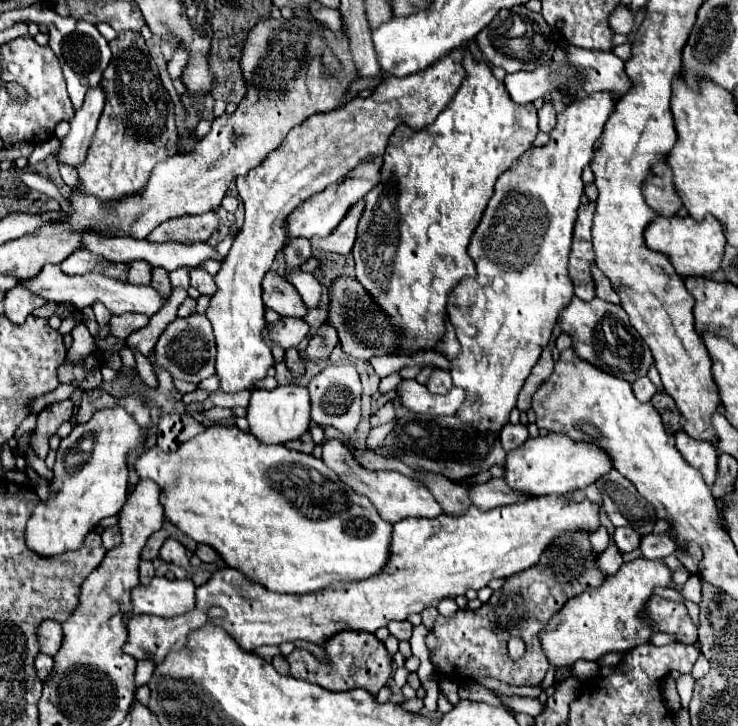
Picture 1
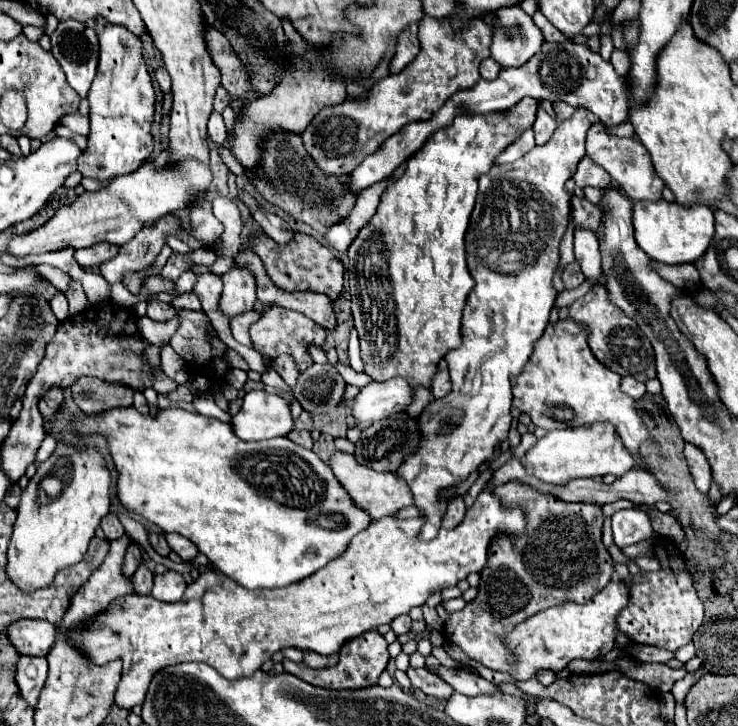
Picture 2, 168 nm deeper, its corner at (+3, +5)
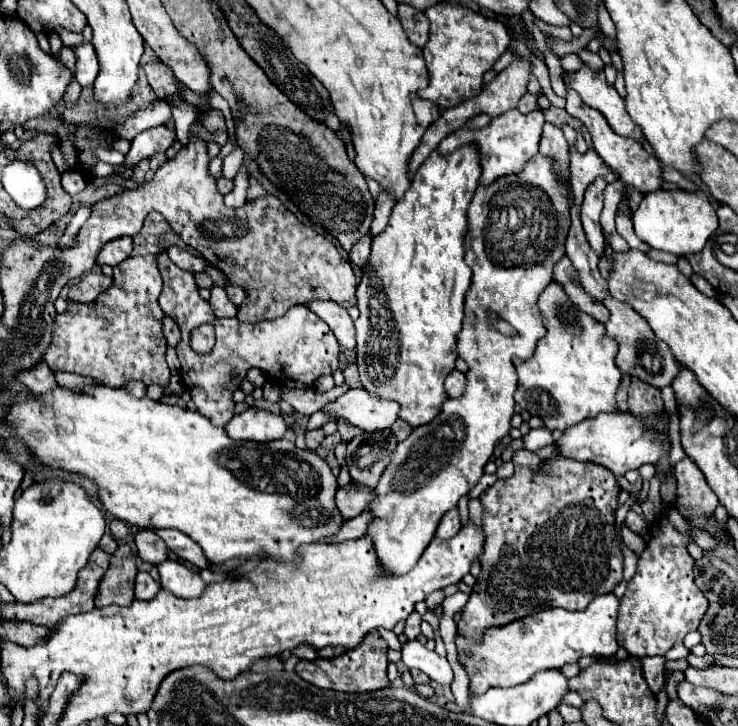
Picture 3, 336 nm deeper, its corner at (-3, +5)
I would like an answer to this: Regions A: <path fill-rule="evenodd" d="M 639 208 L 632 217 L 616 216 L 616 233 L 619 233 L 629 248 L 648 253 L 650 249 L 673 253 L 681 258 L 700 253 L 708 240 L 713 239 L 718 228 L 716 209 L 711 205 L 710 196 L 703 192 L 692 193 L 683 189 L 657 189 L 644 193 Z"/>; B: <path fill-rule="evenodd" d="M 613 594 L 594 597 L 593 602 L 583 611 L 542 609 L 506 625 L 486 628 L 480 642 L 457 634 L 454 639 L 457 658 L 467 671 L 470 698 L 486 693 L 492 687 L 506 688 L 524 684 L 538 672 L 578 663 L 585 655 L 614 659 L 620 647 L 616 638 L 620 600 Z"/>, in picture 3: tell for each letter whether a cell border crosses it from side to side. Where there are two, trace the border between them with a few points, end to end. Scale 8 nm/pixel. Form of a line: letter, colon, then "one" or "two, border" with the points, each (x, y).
A: two, border (631, 218), (634, 234), (652, 247)
B: one

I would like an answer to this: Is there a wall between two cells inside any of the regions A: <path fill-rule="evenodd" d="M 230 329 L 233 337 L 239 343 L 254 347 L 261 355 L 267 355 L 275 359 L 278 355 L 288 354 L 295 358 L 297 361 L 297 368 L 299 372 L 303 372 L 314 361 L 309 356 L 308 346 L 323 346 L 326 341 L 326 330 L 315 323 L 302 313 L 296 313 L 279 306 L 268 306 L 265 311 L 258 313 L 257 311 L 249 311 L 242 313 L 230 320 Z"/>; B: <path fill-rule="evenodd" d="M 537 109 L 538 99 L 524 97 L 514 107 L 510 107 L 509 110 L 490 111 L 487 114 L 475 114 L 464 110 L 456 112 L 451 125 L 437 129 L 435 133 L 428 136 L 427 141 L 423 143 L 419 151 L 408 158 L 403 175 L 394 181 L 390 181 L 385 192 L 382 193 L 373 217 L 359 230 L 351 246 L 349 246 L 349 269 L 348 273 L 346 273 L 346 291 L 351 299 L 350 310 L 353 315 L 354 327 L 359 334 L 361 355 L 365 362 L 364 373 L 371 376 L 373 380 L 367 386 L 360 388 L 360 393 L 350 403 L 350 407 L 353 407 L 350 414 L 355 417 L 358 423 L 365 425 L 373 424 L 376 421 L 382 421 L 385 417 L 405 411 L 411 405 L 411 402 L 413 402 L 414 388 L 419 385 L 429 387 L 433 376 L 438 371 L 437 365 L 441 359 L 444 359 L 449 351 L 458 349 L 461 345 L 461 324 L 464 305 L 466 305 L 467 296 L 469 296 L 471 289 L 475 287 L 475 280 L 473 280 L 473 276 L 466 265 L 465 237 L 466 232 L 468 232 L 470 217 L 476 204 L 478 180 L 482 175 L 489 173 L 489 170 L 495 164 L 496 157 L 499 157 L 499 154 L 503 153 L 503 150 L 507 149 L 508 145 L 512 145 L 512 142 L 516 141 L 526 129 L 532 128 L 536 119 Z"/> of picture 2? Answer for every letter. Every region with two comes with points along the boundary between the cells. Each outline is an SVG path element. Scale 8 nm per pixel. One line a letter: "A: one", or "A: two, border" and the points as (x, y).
A: two, border (260, 313), (248, 329), (253, 346)
B: two, border (373, 381), (387, 380), (393, 376), (402, 376), (413, 388)

